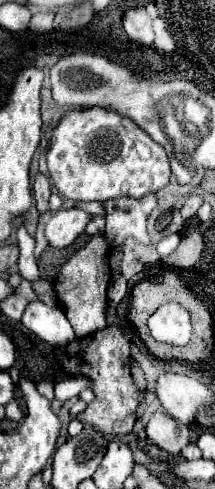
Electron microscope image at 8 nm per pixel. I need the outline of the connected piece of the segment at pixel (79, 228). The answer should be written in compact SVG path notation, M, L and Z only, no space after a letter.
M60 209L46 223L46 239L52 247L68 247L80 233L84 233L86 225L94 215L82 209Z

